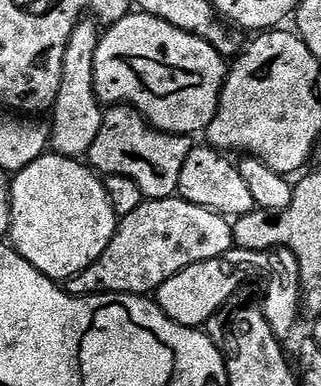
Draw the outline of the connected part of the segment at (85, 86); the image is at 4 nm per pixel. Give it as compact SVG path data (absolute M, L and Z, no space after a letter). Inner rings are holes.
M82 19L71 31L71 39L63 51L63 75L59 83L57 102L51 110L51 149L58 157L84 158L91 151L91 143L99 136L106 110L95 91L95 51L101 41L96 20Z

